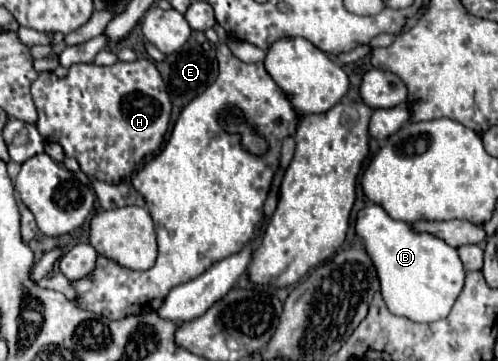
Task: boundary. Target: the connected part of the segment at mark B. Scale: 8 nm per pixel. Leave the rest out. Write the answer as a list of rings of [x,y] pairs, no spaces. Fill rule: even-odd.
[[[366,205],[358,211],[356,235],[364,241],[364,249],[374,261],[380,293],[390,313],[418,323],[432,323],[450,313],[466,277],[454,247],[432,233],[414,231],[406,221],[392,219],[380,205]]]

